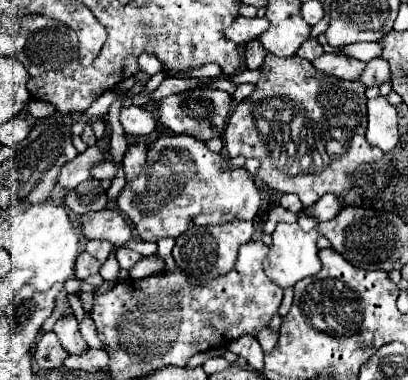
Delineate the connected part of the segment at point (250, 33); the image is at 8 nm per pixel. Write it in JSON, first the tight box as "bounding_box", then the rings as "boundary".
{"bounding_box":[222,17,268,45],"boundary":[[[236,17],[234,23],[230,27],[226,27],[222,33],[228,41],[236,43],[236,45],[244,45],[252,39],[258,39],[262,31],[268,29],[268,21],[262,17],[252,17],[252,19],[246,19],[246,17]]]}

